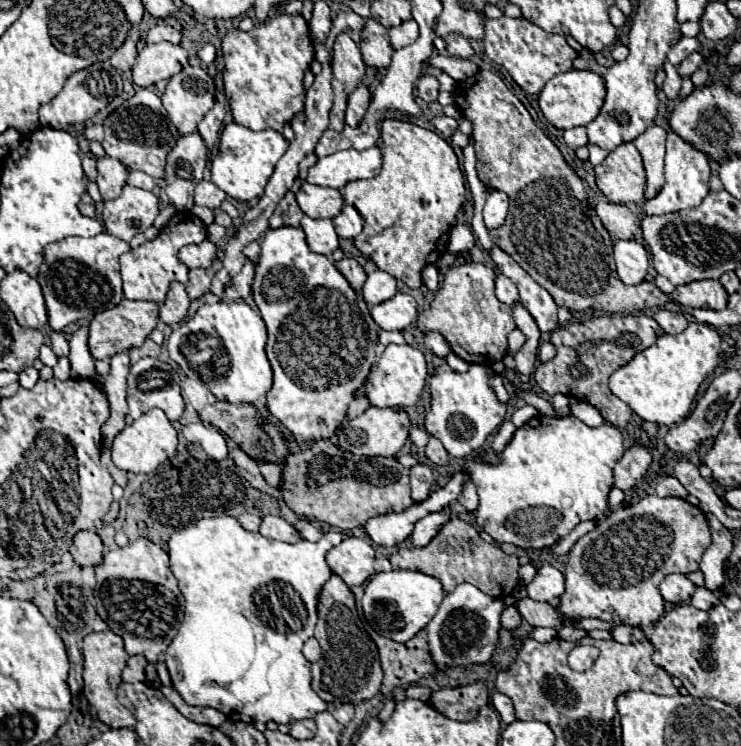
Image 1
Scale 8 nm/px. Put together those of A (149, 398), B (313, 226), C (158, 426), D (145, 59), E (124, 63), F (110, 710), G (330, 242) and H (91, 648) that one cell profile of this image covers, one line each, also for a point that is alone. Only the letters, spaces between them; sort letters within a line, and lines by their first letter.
A
B G
C
D
E
F H

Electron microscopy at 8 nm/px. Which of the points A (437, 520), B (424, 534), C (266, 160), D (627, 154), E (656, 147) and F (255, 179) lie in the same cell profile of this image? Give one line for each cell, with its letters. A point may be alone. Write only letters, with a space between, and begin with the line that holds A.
A B
C F
D
E

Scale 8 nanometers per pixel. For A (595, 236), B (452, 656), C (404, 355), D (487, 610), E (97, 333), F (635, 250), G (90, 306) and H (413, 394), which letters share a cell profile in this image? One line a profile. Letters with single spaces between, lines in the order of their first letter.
A
B D
C H
E
F
G

